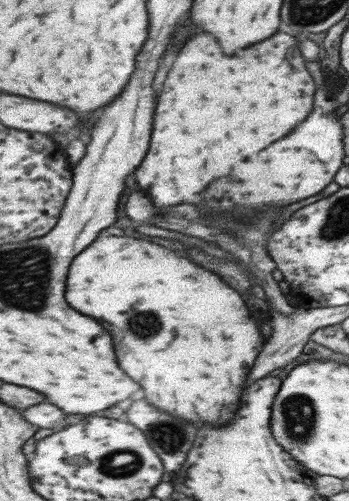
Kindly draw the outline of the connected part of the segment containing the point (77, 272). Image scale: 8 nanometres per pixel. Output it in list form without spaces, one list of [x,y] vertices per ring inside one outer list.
[[[106,236],[106,238],[98,238],[96,242],[92,242],[92,246],[84,248],[80,254],[76,254],[76,258],[72,260],[70,270],[68,270],[64,296],[66,296],[68,306],[72,306],[74,310],[80,310],[80,314],[88,314],[88,316],[96,318],[100,324],[108,324],[104,330],[108,330],[108,334],[112,338],[114,356],[116,356],[120,370],[146,392],[146,402],[152,404],[156,410],[166,412],[166,414],[176,416],[176,418],[182,418],[184,422],[190,422],[194,426],[210,424],[214,428],[220,428],[220,426],[226,426],[230,420],[234,420],[242,390],[246,386],[246,374],[252,368],[256,354],[262,350],[262,344],[266,344],[266,336],[260,334],[260,322],[250,318],[252,314],[248,314],[242,298],[232,288],[228,288],[218,276],[196,266],[188,258],[180,258],[180,256],[172,254],[170,250],[156,246],[156,244],[150,244],[146,240],[124,238],[124,236]]]

